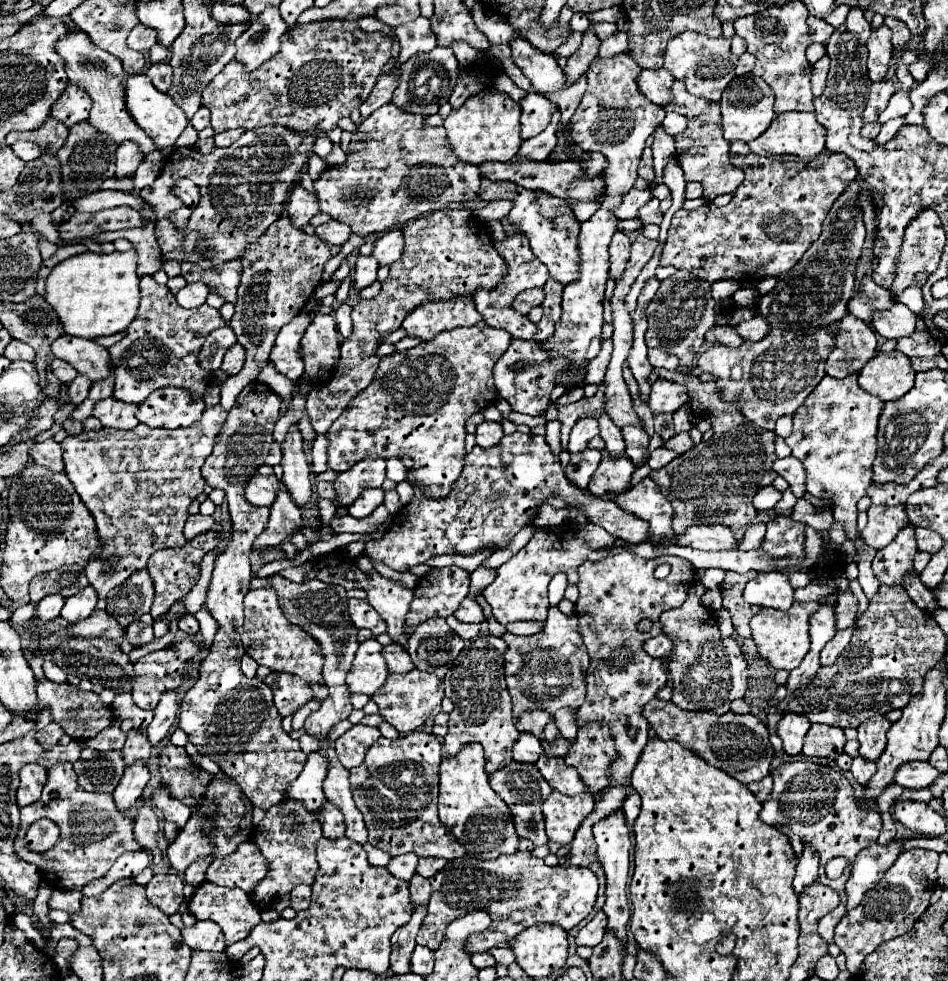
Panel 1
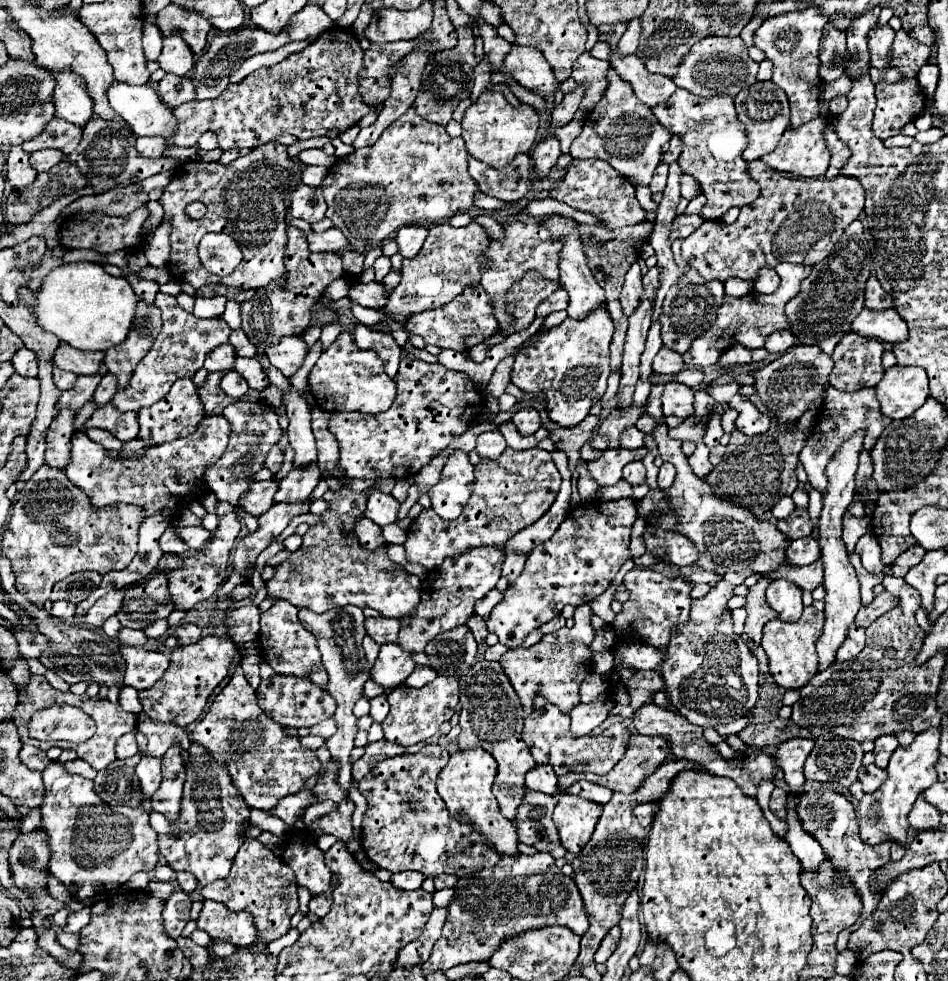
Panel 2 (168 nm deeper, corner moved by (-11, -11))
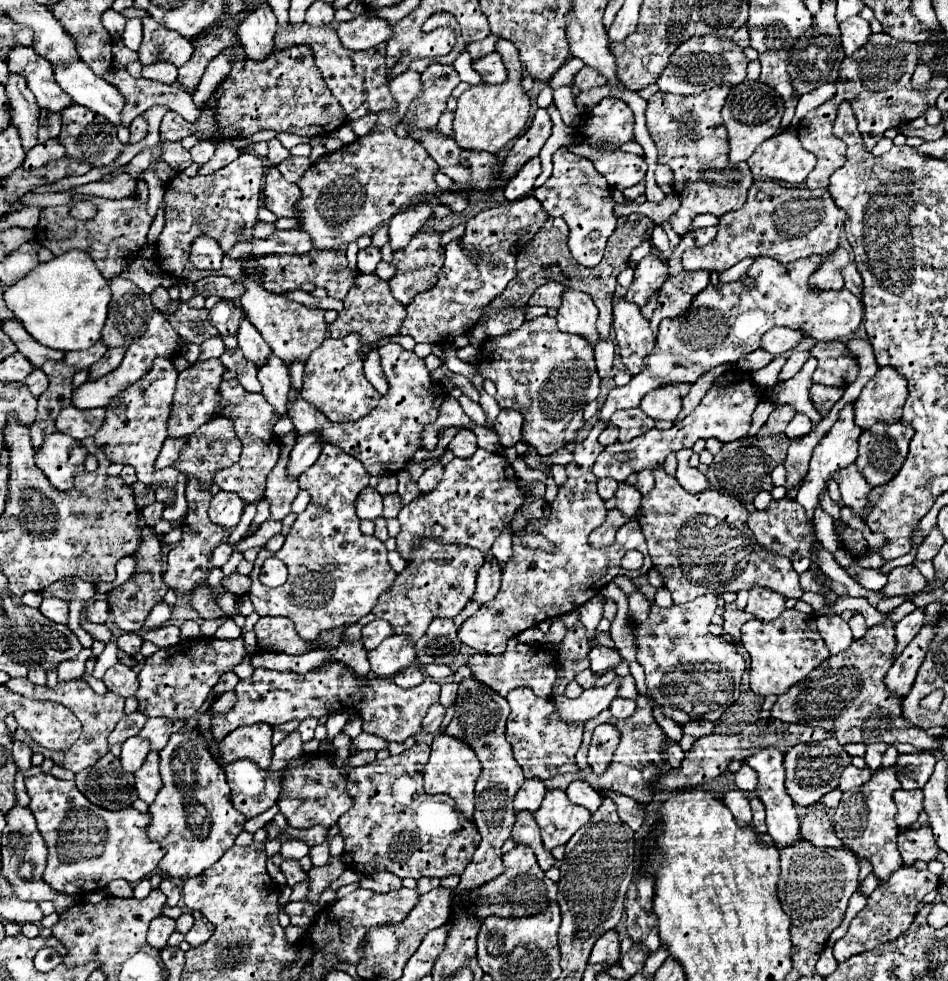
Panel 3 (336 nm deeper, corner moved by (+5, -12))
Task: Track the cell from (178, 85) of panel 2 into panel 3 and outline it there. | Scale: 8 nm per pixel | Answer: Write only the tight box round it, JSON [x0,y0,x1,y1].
[102,68,200,126]

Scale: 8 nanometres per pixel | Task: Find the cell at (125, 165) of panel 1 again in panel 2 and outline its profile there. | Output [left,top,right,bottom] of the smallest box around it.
[136,137,164,159]

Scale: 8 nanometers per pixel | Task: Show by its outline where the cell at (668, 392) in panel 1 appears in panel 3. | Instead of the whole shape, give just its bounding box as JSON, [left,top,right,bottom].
[640,386,682,422]

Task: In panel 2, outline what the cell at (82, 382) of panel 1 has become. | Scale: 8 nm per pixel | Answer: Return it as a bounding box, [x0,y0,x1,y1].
[94,373,116,407]

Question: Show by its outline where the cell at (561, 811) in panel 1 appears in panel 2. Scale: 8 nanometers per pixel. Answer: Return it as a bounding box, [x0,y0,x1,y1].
[552,793,602,853]

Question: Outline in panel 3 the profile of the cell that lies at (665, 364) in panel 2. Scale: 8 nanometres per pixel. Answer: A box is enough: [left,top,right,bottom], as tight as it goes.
[614,298,654,376]

